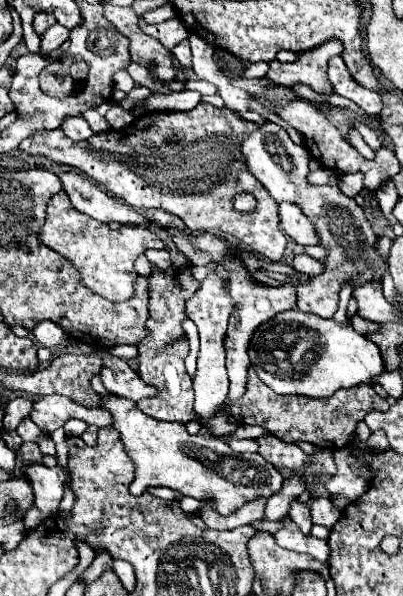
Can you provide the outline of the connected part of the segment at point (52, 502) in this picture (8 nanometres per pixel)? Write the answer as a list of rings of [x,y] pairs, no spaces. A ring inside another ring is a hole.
[[[31,463],[25,467],[25,477],[33,487],[35,507],[43,513],[43,517],[53,517],[63,499],[63,485],[69,475],[61,467]]]

